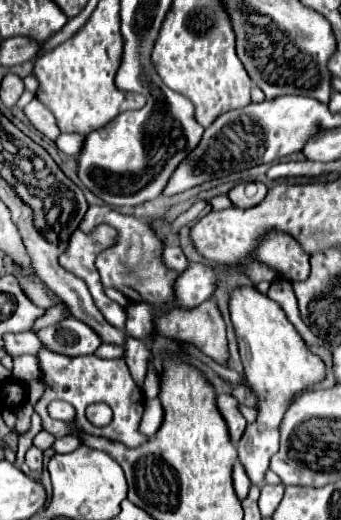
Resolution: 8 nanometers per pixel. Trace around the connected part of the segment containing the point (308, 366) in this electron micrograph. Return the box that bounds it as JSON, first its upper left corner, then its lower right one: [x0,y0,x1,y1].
[228,287,324,487]

